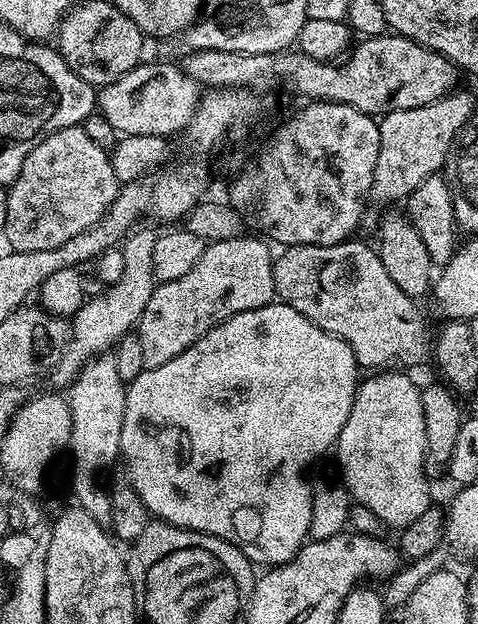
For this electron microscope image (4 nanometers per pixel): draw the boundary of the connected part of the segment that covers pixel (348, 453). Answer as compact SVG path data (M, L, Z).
M382 370L361 381L354 393L352 410L344 430L340 430L336 453L340 479L350 491L353 503L368 506L376 518L380 518L387 529L401 530L408 527L424 510L432 507L430 500L431 481L426 475L426 439L424 438L424 406L422 405L422 388L414 385L410 376L402 372Z

